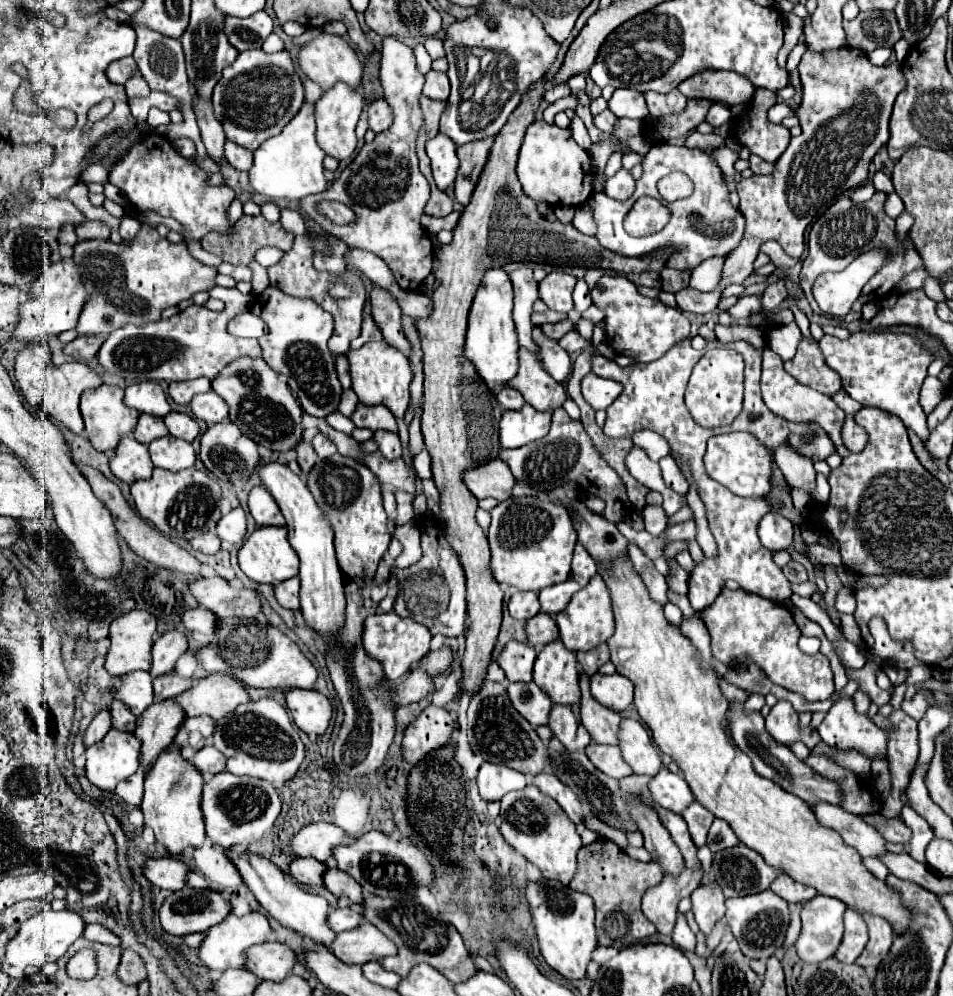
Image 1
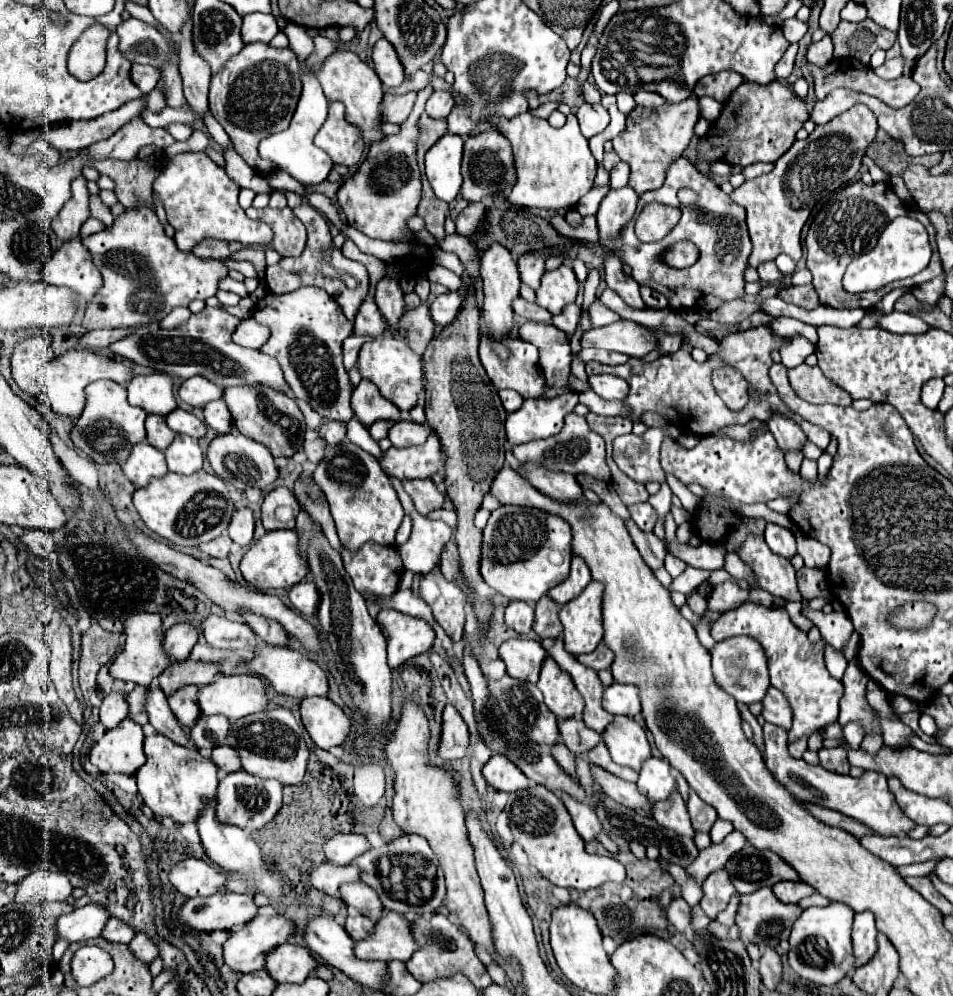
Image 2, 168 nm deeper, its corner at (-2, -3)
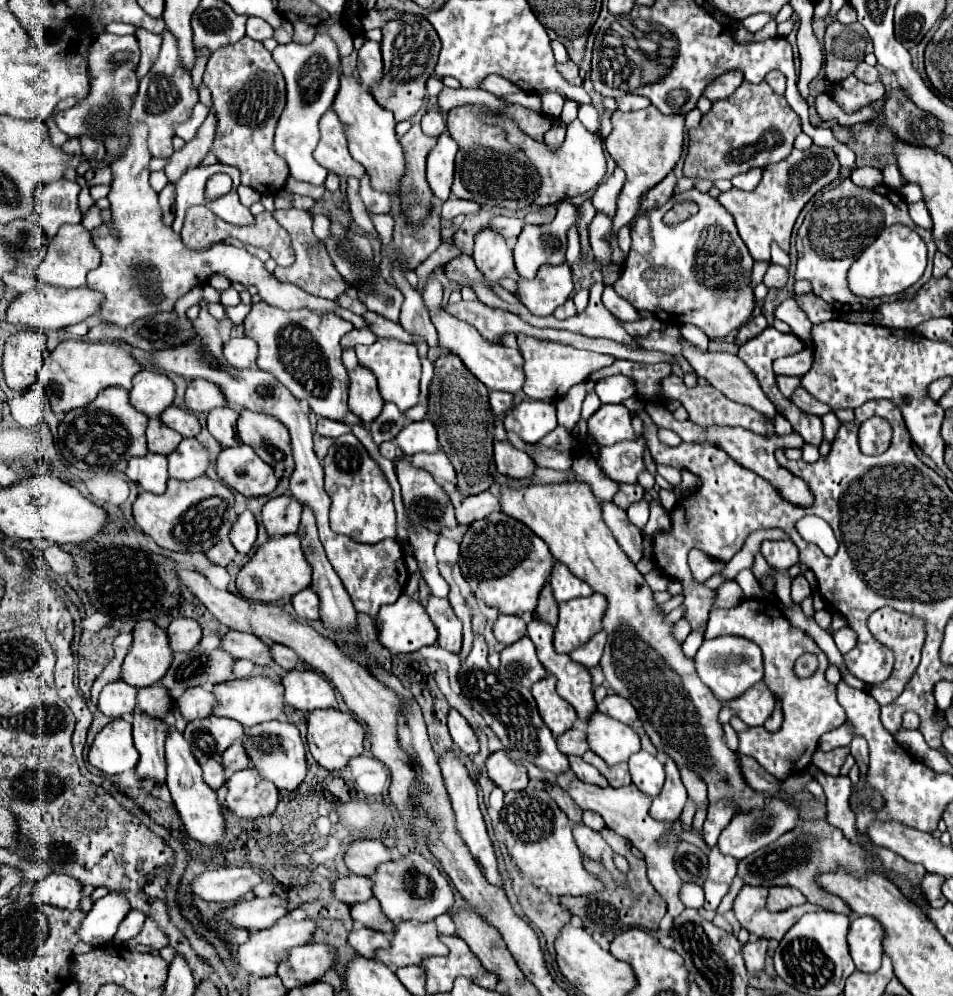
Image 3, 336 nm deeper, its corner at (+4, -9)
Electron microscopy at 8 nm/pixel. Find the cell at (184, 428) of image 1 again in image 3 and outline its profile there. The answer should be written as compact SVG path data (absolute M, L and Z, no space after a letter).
M170 406L168 410L164 410L160 414L160 420L166 426L170 426L172 430L180 432L184 438L192 438L192 436L200 434L200 422L198 422L198 418L192 412L182 410L178 406Z

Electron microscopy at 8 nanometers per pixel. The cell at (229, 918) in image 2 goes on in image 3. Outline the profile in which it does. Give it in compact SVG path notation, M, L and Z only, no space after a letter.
M272 894L268 898L240 900L238 904L228 906L220 916L232 926L256 932L274 926L280 918L288 916L288 912L290 912L288 900Z

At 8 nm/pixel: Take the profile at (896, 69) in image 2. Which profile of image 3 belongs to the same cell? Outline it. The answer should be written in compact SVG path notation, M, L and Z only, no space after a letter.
M864 62L858 70L854 70L854 76L860 78L862 82L876 82L878 80L878 68L876 66L868 66Z

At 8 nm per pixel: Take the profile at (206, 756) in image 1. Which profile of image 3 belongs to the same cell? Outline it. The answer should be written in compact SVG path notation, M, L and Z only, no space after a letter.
M236 740L224 754L222 754L222 766L226 772L238 772L248 768L248 754L244 754L244 746L240 740Z

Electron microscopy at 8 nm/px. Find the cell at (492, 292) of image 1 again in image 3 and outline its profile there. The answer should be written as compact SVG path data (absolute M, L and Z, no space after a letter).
M482 228L474 238L474 262L478 270L484 272L490 284L498 284L502 276L512 276L516 272L512 248L506 244L504 236L492 228Z

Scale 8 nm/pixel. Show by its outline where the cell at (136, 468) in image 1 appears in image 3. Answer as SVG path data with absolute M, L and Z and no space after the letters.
M148 452L146 456L136 456L128 462L126 476L136 482L142 490L162 494L168 482L168 460L162 454Z

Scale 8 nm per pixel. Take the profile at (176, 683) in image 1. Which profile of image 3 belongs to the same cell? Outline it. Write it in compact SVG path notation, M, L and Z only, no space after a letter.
M220 648L210 654L176 652L170 670L162 678L162 686L168 688L174 696L192 686L212 690L216 684L232 678L234 662L236 660Z

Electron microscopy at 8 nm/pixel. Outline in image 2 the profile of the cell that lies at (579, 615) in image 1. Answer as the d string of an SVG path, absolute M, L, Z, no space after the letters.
M590 582L578 598L560 610L564 648L574 656L592 652L602 642L602 592L604 586L600 582Z

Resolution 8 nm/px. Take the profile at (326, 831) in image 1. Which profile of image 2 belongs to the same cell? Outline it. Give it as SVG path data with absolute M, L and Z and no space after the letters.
M338 834L324 844L326 860L338 866L350 864L356 856L364 854L366 850L370 850L370 844L362 834Z

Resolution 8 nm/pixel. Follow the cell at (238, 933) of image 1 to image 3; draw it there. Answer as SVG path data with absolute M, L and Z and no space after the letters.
M282 918L282 920L280 920L278 924L274 924L272 928L254 932L252 938L238 948L236 960L238 960L238 964L240 964L244 970L248 970L254 978L272 976L272 974L276 974L278 962L284 960L284 954L288 954L288 950L294 948L294 946L312 942L314 932L316 932L316 922L314 922L314 920L300 920L300 922L296 922L296 920L292 920L292 918Z

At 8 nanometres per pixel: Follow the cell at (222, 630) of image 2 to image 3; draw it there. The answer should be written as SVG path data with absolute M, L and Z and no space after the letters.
M230 630L220 644L222 650L230 652L234 658L246 658L258 666L268 666L272 662L272 654L270 654L270 644L266 644L264 640L252 636L252 634L244 634L244 632L234 632Z

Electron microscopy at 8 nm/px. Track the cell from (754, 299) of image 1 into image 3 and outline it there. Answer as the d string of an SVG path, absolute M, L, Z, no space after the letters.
M794 298L784 300L784 302L776 308L774 316L780 318L782 322L786 322L786 324L794 330L794 334L796 334L800 340L808 340L808 342L812 340L812 338L810 338L812 322L808 322L808 316L800 310L800 306L796 304Z

